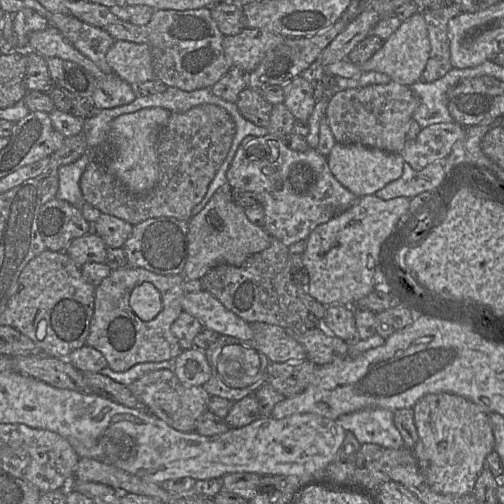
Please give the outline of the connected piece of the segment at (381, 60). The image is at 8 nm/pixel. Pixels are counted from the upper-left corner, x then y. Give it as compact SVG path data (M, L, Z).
M414 14L409 19L401 22L400 27L384 41L382 48L362 65L355 65L348 60L338 61L323 67L324 71L335 77L357 79L362 73L368 71L380 72L388 75L392 81L411 86L420 81L430 55L430 41L424 16Z

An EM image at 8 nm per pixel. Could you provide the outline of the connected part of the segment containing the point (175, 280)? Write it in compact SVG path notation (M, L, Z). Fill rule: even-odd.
M124 267L112 270L95 287L94 313L86 344L103 354L108 367L115 372L124 372L138 363L163 362L175 359L183 350L173 335L171 326L182 309L184 290L183 275L160 275L144 268ZM143 282L152 283L161 294L162 310L149 321L141 320L130 307L133 289Z

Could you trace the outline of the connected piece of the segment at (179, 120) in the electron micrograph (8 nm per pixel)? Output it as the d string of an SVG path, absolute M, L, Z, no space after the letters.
M203 104L183 113L172 113L161 129L156 143L159 180L145 194L130 191L108 171L109 142L106 141L89 150L89 162L80 179L83 200L101 213L118 217L133 226L157 217L189 221L193 208L206 195L211 181L226 158L235 132L236 126L232 117L226 110L214 104Z

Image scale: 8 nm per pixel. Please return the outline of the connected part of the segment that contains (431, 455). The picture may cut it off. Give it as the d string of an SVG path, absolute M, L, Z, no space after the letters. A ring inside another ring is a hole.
M448 392L424 395L413 411L418 432L413 451L428 485L440 494L473 493L477 477L486 467L486 457L494 450L489 414L472 400Z

